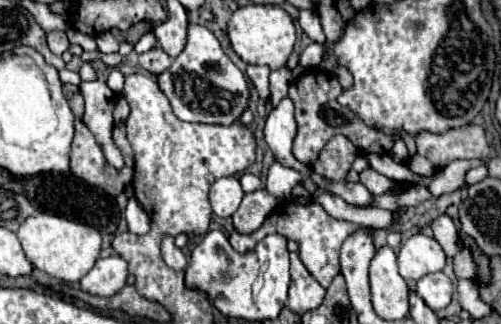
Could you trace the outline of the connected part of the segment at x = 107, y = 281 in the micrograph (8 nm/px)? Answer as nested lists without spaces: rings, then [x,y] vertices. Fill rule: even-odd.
[[[111,255],[105,259],[97,259],[95,267],[81,279],[81,291],[99,297],[113,297],[125,287],[125,283],[127,261],[119,255]]]

